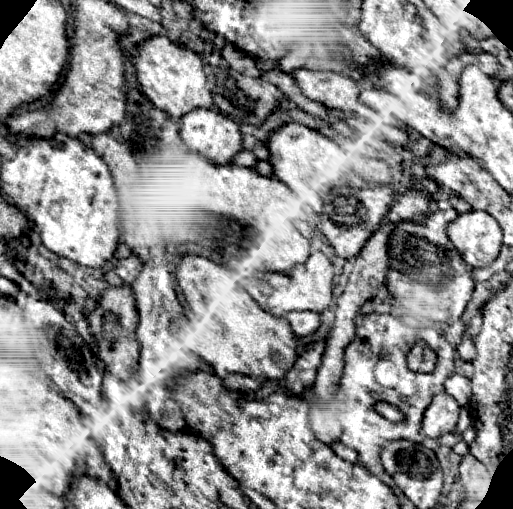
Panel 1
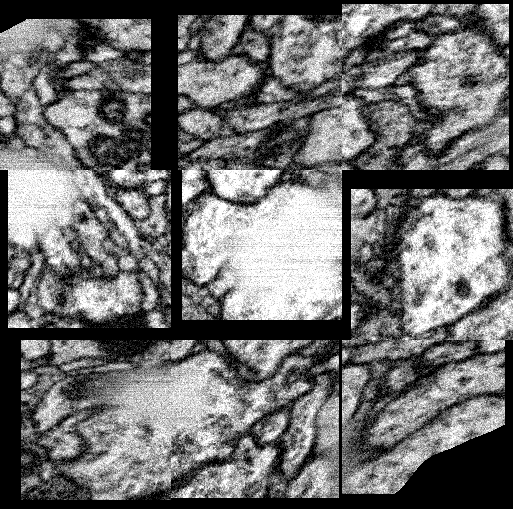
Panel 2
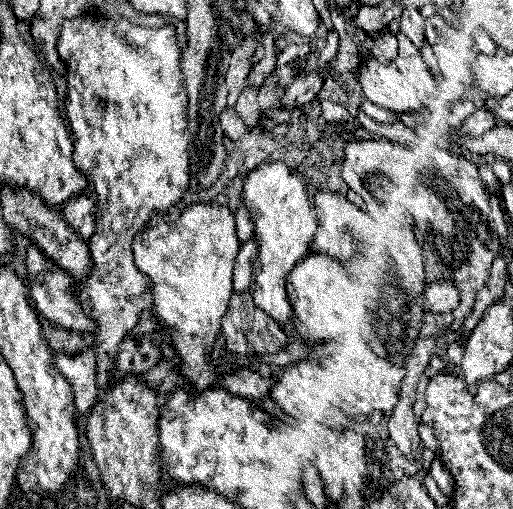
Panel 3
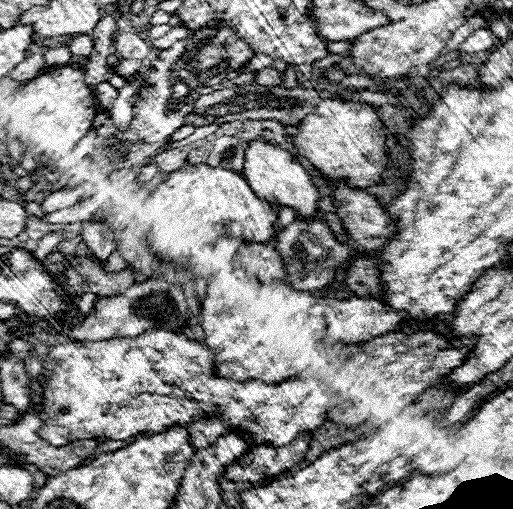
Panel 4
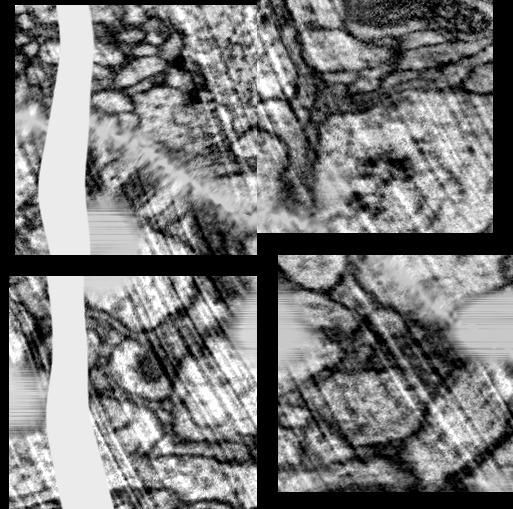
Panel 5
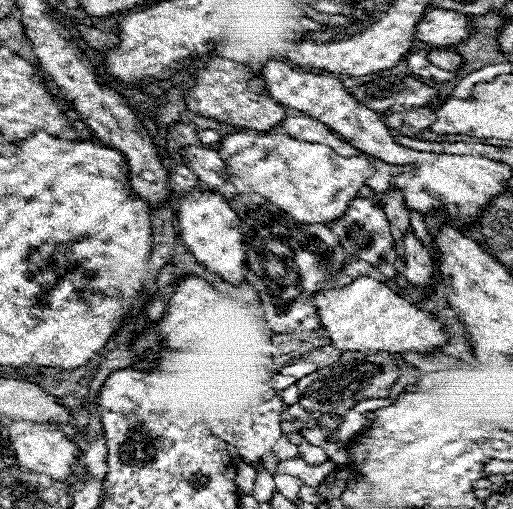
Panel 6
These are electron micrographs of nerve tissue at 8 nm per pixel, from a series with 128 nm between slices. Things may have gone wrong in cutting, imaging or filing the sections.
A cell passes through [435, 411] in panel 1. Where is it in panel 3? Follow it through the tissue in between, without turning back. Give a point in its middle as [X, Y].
[296, 11]

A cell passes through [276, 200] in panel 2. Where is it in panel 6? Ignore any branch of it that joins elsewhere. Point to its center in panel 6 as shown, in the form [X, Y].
[367, 315]

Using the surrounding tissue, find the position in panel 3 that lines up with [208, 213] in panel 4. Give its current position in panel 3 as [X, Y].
[263, 222]

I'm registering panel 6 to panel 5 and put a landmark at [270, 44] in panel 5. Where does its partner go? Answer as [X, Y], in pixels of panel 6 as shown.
[126, 431]

